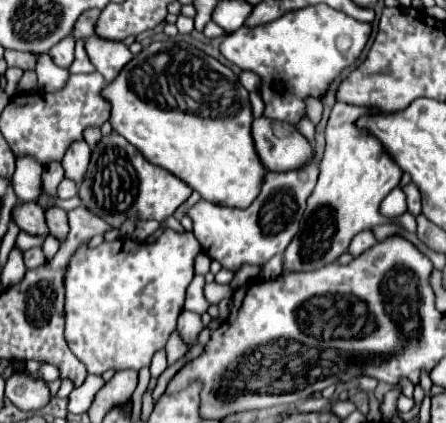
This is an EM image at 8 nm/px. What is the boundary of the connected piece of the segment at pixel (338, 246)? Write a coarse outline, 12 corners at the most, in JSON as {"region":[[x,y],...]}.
{"region":[[332,107],[318,183],[286,273],[316,271],[354,235],[406,211],[380,203],[402,171],[374,137],[354,127],[372,109]]}

